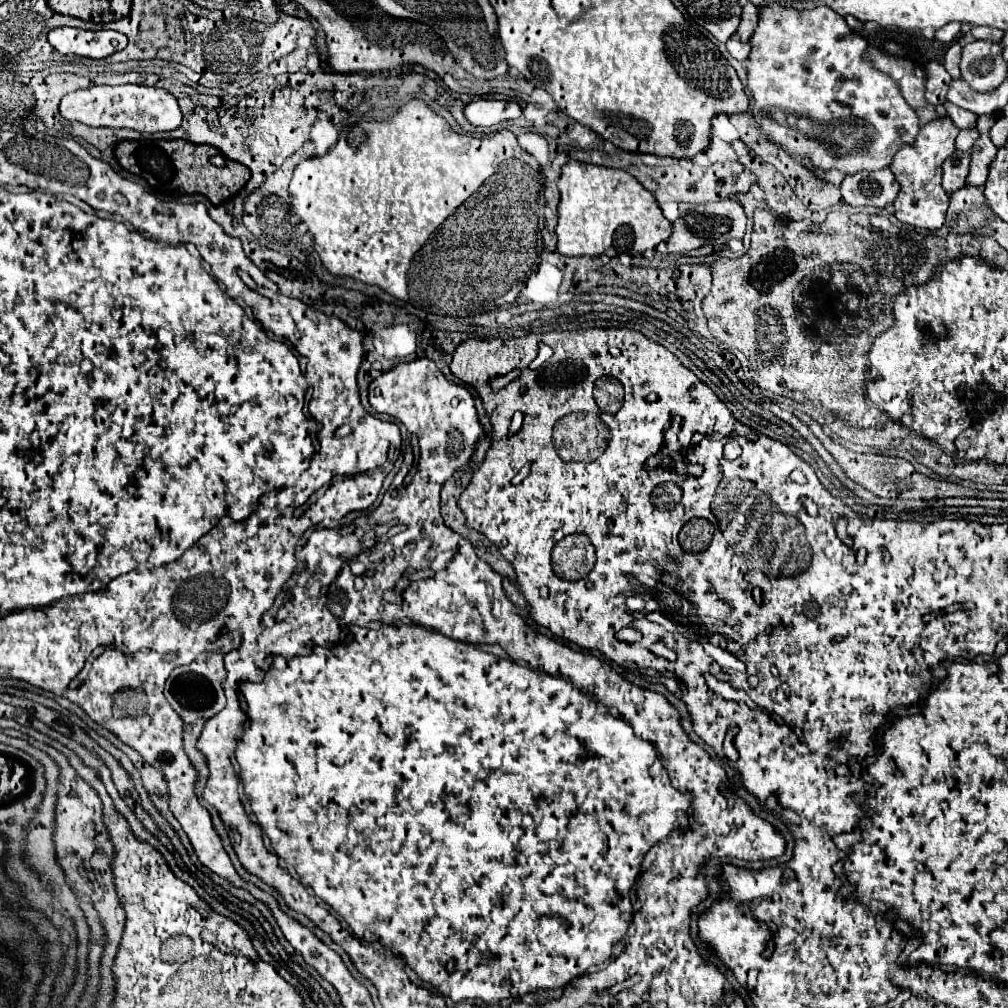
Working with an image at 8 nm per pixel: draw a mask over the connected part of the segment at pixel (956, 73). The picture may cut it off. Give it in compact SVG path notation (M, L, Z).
M953 42L944 56L944 68L948 70L948 74L952 74L952 78L960 78L960 54L962 46L958 42Z

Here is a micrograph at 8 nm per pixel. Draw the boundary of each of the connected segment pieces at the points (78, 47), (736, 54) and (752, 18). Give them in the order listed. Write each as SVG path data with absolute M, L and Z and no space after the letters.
M54 28L48 32L48 42L62 54L74 54L84 58L106 58L126 48L128 38L114 30L78 30L78 28Z
M730 38L726 43L726 47L731 56L736 59L746 59L751 50L751 45L743 44L736 38Z
M748 2L744 8L742 8L742 22L740 22L740 28L738 28L738 34L740 34L740 40L742 42L748 42L750 36L754 34L754 28L758 26L758 6L754 6L752 2Z

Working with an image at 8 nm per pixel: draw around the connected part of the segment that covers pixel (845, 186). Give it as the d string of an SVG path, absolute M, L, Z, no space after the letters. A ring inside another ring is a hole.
M890 168L876 172L856 172L848 174L840 186L844 200L850 206L874 206L884 208L892 204L900 192L900 184L896 182Z

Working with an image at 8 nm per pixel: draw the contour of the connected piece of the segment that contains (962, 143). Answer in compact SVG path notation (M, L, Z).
M974 128L974 132L960 132L956 136L956 150L962 150L962 152L970 152L970 148L974 146L974 140L978 138L978 130Z

